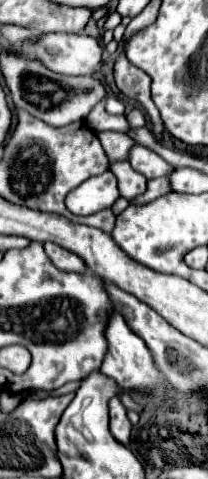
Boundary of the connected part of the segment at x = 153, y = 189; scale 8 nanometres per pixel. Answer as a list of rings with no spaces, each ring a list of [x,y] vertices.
[[[167,173],[167,175],[159,177],[159,179],[151,179],[151,181],[147,183],[147,193],[143,193],[143,197],[139,197],[139,201],[131,201],[131,203],[133,203],[133,205],[143,205],[143,203],[153,201],[153,199],[157,199],[157,197],[161,197],[161,195],[171,193],[173,189],[171,189],[169,177],[171,177],[171,173]]]

